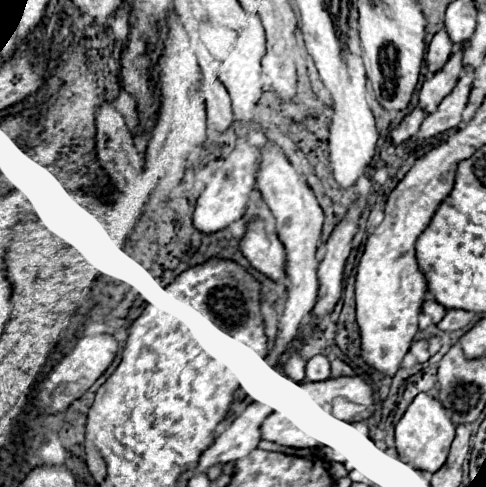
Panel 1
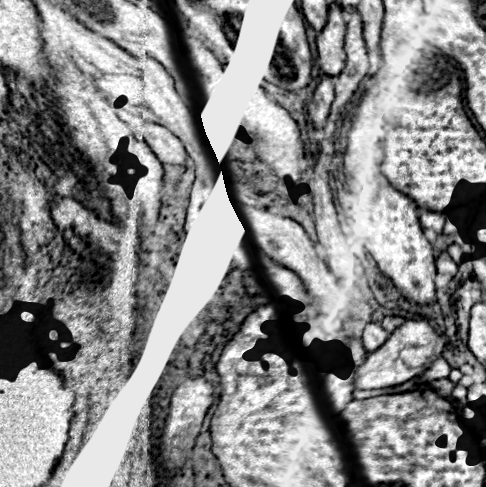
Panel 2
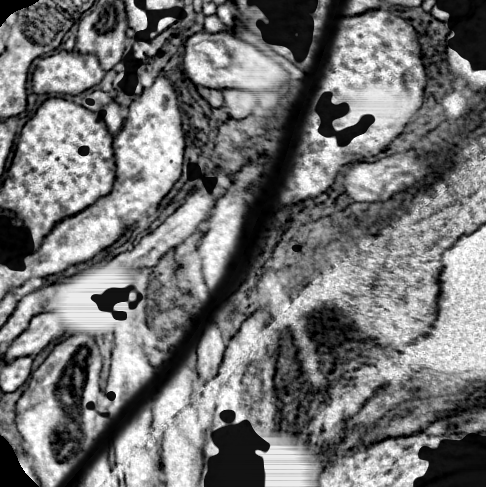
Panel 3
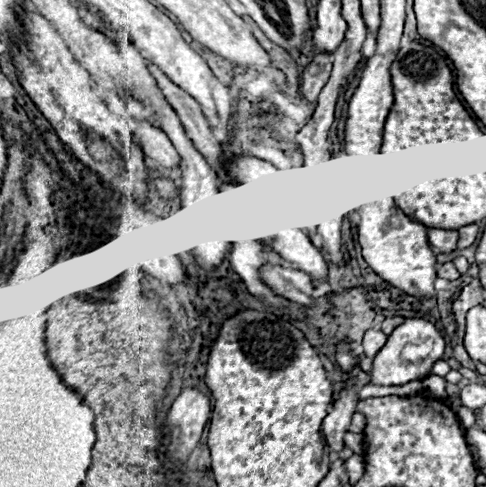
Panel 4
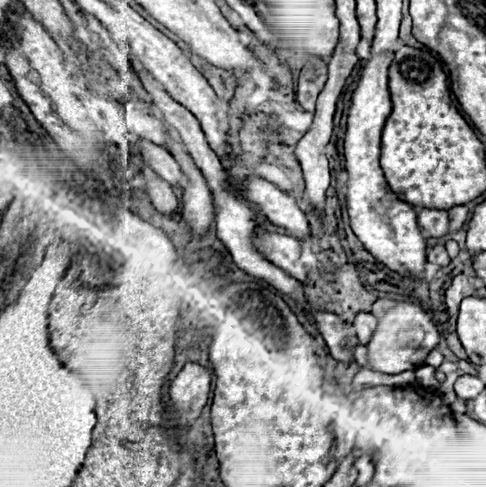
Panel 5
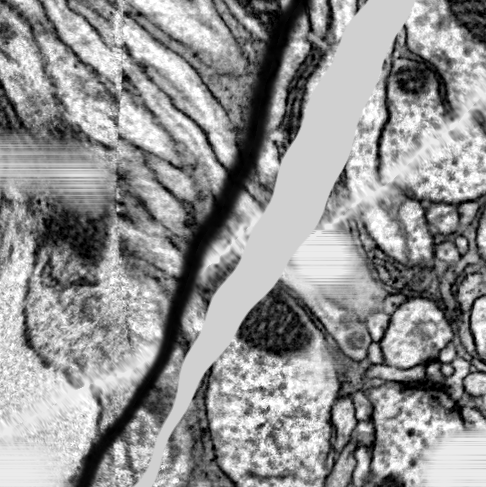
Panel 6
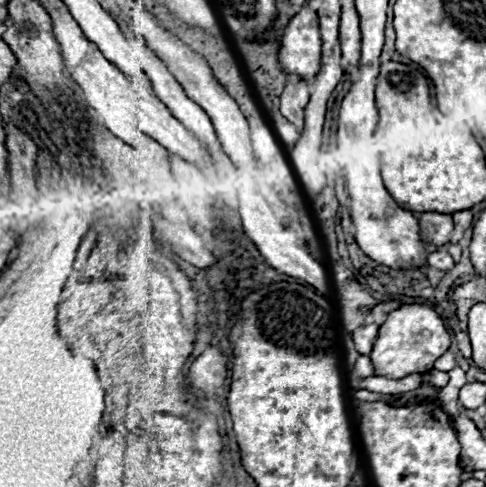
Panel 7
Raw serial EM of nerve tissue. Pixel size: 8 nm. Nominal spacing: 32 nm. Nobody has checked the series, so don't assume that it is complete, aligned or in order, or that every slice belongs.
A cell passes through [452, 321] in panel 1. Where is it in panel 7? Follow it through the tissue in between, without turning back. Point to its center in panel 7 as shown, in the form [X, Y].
[462, 220]

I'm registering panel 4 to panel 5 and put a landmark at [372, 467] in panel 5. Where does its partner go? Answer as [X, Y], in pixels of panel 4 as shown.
[366, 467]

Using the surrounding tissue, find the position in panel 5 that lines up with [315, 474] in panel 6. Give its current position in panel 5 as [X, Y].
[314, 483]

